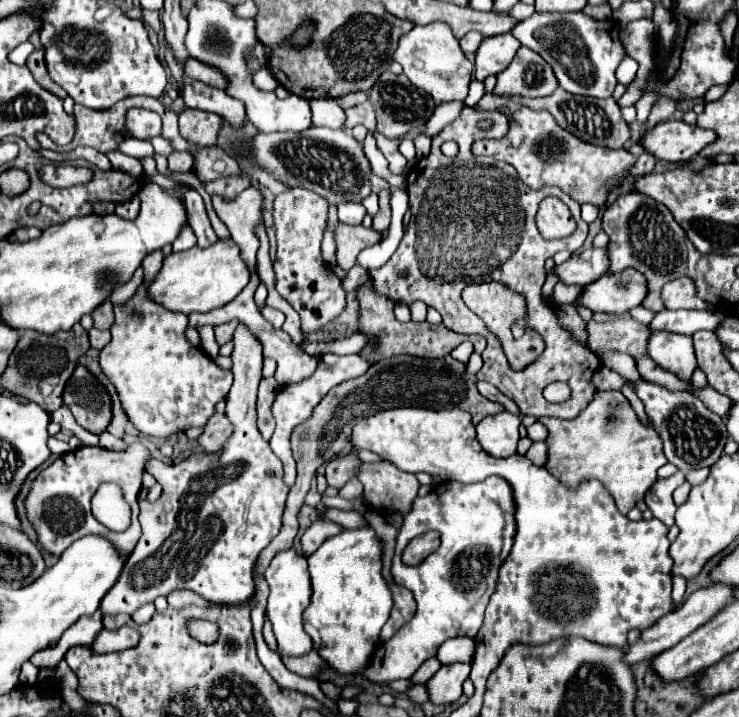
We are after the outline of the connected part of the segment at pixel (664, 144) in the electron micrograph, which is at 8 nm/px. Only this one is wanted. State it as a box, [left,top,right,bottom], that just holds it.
[638,120,716,164]

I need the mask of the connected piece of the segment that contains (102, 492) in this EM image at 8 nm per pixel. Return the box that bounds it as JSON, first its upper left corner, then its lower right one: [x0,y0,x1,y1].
[92,484,130,532]

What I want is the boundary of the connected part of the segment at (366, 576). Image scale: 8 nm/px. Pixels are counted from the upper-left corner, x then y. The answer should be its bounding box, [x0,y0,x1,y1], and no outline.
[304,528,392,674]

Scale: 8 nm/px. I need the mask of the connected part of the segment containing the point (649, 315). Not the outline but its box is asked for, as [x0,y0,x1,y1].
[628,306,654,324]

